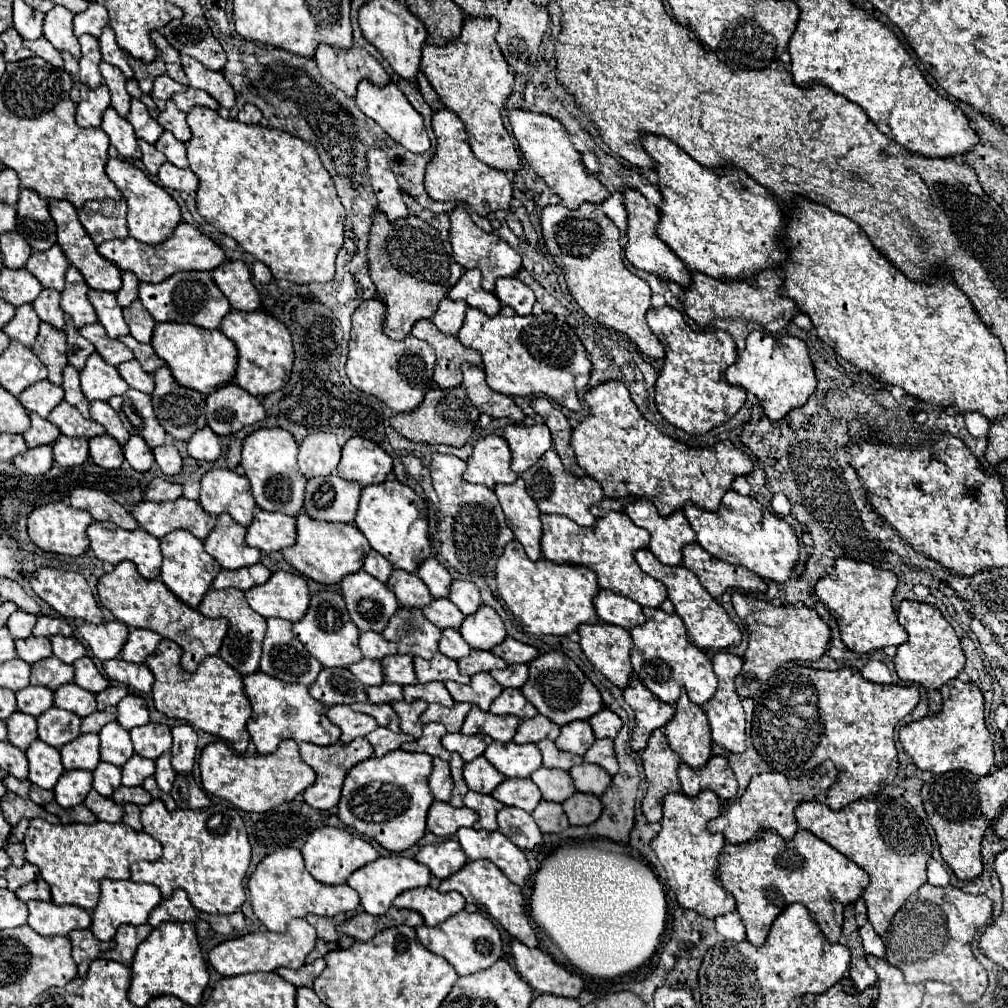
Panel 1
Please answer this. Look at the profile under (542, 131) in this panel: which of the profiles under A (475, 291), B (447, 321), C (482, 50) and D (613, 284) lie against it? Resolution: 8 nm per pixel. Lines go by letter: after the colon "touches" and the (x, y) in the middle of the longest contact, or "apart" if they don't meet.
A: apart
B: apart
C: touches (517, 147)
D: touches (580, 205)

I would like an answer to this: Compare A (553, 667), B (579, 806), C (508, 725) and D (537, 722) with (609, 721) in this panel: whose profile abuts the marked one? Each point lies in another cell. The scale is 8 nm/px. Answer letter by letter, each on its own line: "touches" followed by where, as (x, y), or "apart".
A: touches (596, 713)
B: apart
C: apart
D: apart

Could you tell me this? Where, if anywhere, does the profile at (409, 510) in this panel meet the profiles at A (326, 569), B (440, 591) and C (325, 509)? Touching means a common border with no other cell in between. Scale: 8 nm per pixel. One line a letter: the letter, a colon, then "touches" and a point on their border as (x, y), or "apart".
A: touches (363, 535)
B: touches (423, 561)
C: touches (357, 504)

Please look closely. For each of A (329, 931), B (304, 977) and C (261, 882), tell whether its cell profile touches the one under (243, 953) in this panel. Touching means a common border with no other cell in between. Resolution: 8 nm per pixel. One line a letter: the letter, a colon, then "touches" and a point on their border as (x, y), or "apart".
A: touches (313, 927)
B: touches (290, 968)
C: touches (287, 926)

